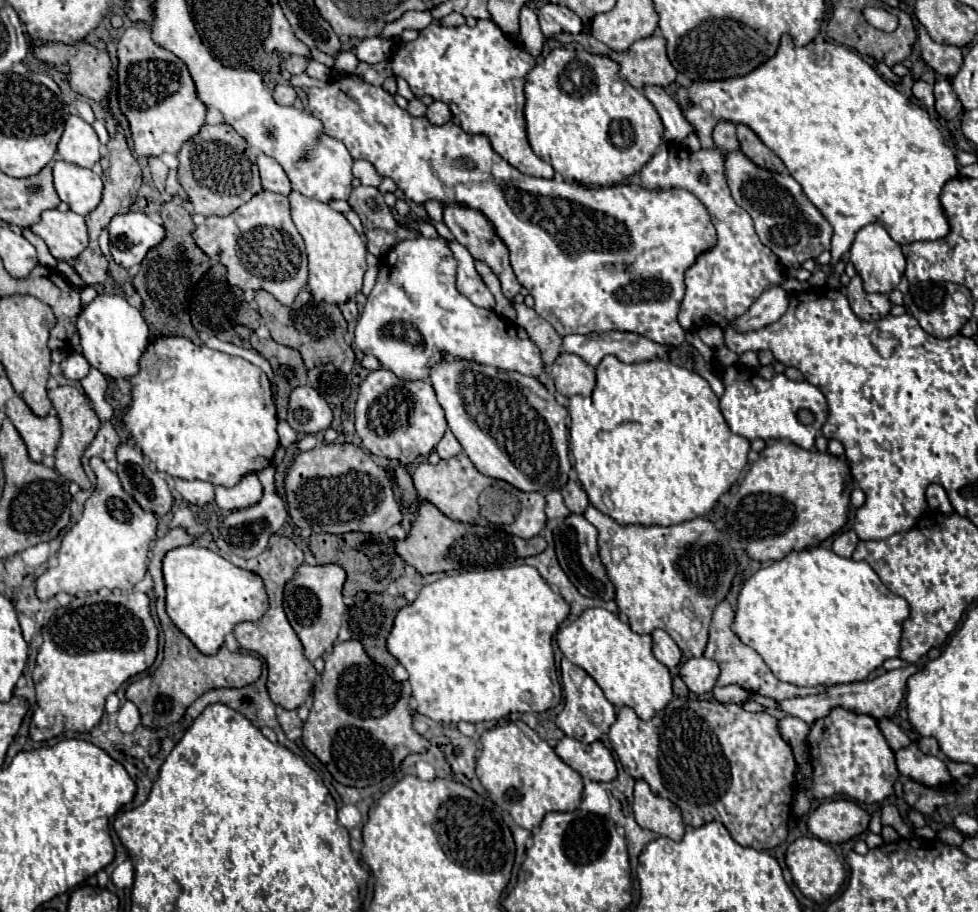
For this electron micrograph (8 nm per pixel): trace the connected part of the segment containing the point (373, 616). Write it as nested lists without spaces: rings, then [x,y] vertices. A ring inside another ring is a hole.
[[[358,592],[354,596],[354,606],[348,610],[350,614],[350,632],[352,632],[352,638],[354,640],[360,640],[364,650],[368,652],[368,656],[372,656],[372,660],[376,660],[378,664],[382,664],[384,668],[394,668],[398,664],[398,660],[388,652],[386,648],[386,640],[388,640],[388,634],[394,626],[394,618],[398,614],[400,608],[404,608],[408,604],[408,600],[404,596],[390,596],[386,592],[382,594],[366,594],[366,592]]]

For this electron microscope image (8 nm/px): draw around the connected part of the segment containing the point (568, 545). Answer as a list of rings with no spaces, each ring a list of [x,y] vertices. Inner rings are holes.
[[[570,514],[568,518],[562,520],[560,526],[554,528],[554,544],[556,544],[556,558],[560,562],[560,568],[564,570],[564,574],[568,576],[568,580],[572,580],[572,584],[576,586],[576,590],[586,596],[586,598],[594,598],[594,600],[612,600],[614,598],[614,586],[606,576],[606,570],[600,562],[598,556],[598,532],[596,528],[582,516],[582,514]]]

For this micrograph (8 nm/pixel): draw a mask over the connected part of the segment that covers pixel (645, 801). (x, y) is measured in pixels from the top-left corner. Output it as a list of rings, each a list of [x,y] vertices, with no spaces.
[[[642,780],[634,786],[634,816],[640,828],[648,828],[660,836],[670,840],[682,840],[684,824],[680,816],[680,808],[666,798],[654,796],[650,786]]]

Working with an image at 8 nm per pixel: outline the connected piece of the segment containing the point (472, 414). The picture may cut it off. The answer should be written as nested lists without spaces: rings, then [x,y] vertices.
[[[444,356],[440,364],[432,366],[430,382],[440,406],[446,412],[446,422],[452,434],[456,440],[460,440],[468,458],[484,476],[504,480],[522,492],[548,494],[566,486],[568,474],[572,470],[568,458],[568,410],[556,402],[556,398],[538,378],[522,376],[518,372],[504,372],[492,366],[476,364],[474,360]]]

